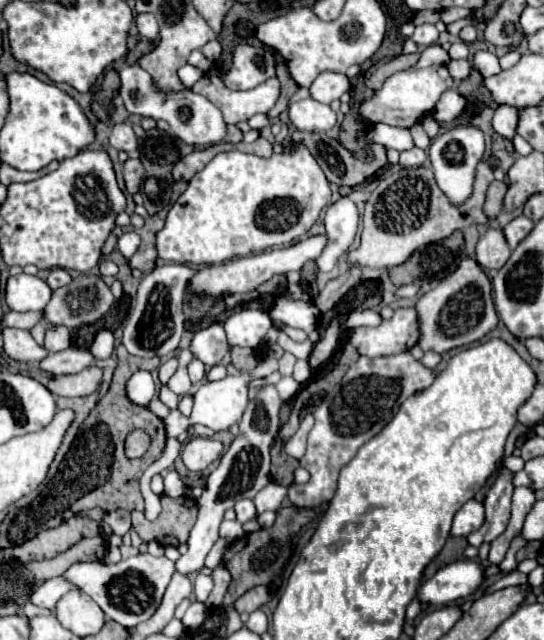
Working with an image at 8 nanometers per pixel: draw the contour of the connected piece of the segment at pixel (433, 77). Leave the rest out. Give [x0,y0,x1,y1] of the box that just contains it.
[359,65,453,127]

